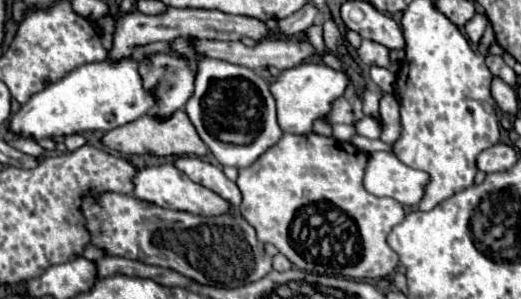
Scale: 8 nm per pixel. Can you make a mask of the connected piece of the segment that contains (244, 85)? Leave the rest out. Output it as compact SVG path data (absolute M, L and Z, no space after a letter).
M207 59L205 63L201 63L201 67L197 65L195 89L185 105L185 111L191 123L195 125L199 137L203 139L207 149L213 153L219 165L231 165L237 169L247 167L255 163L257 157L265 153L271 145L275 145L275 141L279 141L279 137L283 135L283 131L279 129L275 121L275 101L271 97L271 91L267 89L267 81L255 75L253 69L219 61L219 59Z

